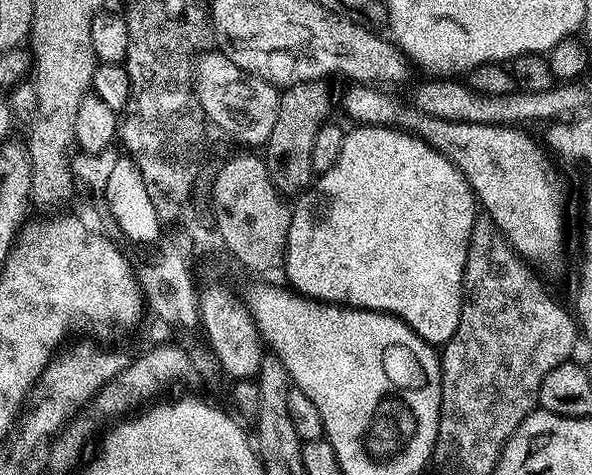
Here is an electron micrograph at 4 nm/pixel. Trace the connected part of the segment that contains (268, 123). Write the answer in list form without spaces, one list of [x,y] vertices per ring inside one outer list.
[[[212,50],[203,53],[197,60],[197,71],[195,74],[195,95],[199,98],[199,105],[203,107],[203,113],[207,116],[212,125],[215,124],[227,136],[232,136],[235,140],[240,140],[243,144],[266,145],[269,134],[273,134],[273,126],[277,123],[279,113],[280,89],[276,85],[267,83],[259,76],[249,74],[241,70],[222,51]]]

